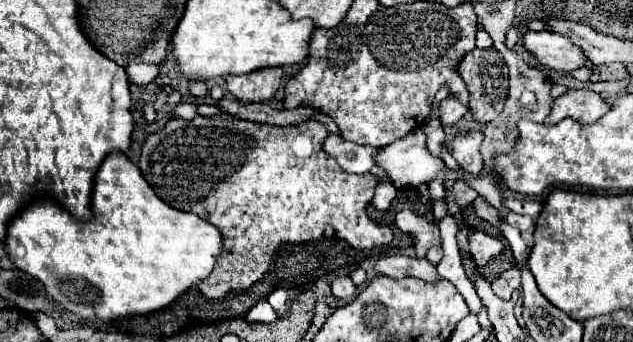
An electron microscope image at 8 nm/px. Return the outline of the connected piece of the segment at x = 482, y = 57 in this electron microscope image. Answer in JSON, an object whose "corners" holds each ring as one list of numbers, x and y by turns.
{"corners":[[474,48,472,52,468,52,464,56,464,60,460,62,458,72,462,74,468,92,470,92,470,112,474,116,474,120,486,124,492,122,504,108,506,96,508,96,508,68,506,62,502,58,502,54,496,48]]}

